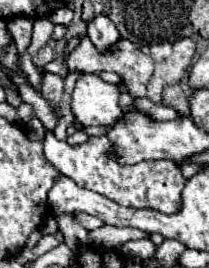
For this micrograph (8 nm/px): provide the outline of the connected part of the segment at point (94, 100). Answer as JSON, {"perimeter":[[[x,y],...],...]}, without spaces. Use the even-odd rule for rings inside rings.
{"perimeter":[[[82,75],[72,91],[72,113],[78,123],[110,125],[122,117],[118,105],[118,87],[102,81],[98,75]]]}

